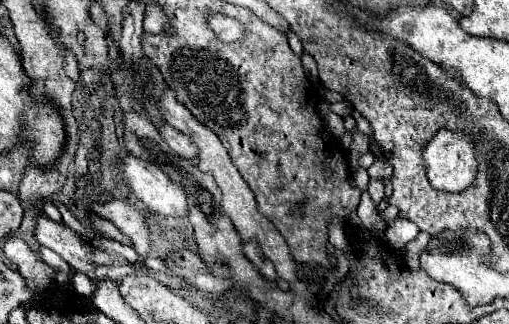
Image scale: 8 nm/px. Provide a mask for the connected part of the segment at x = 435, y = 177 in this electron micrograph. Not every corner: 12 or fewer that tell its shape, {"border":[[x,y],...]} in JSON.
{"border":[[439,130],[423,148],[433,190],[475,184],[475,136]]}

